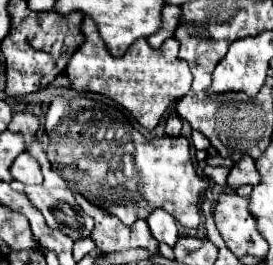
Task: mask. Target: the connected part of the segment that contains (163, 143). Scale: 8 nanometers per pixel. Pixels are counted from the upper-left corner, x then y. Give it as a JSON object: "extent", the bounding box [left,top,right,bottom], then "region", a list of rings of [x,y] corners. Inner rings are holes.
{"extent":[108,134,208,230],"region":[[[134,134],[134,166],[138,170],[138,178],[140,178],[140,186],[134,188],[138,192],[134,192],[134,200],[118,200],[116,204],[112,204],[108,210],[118,216],[126,226],[132,226],[138,218],[148,218],[152,210],[162,208],[168,214],[172,214],[182,226],[196,230],[200,226],[200,198],[206,194],[208,190],[208,178],[200,176],[196,168],[196,164],[190,153],[190,142],[182,135],[177,137],[169,137],[164,135],[156,137],[154,140],[146,140],[142,134]],[[138,158],[142,158],[144,162],[154,162],[154,164],[138,164]]]}

